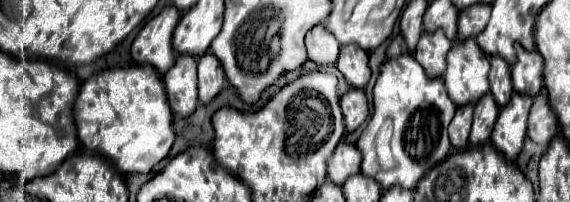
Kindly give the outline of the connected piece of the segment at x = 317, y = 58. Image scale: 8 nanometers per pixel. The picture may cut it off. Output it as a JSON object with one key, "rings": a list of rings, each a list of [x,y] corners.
{"rings":[[[315,25],[315,27],[307,33],[305,45],[307,45],[309,59],[315,61],[317,65],[335,63],[335,61],[337,61],[339,43],[335,41],[335,37],[333,37],[323,25]]]}

